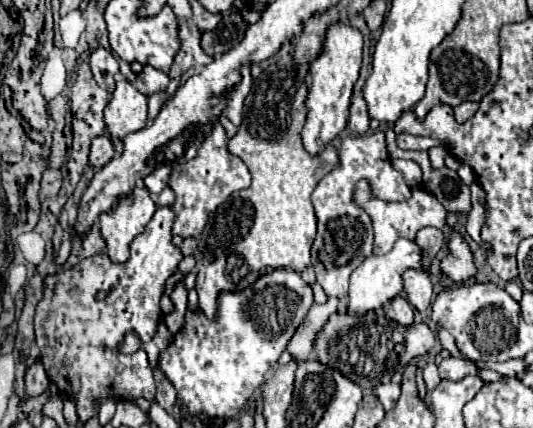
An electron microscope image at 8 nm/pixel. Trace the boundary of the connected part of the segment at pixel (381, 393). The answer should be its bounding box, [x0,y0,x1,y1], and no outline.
[374,382,400,412]

